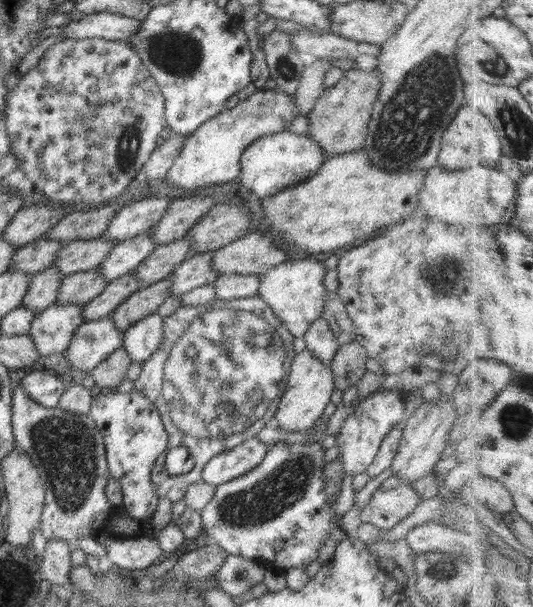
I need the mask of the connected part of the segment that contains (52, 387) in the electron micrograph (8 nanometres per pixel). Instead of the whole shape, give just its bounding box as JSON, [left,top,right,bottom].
[21,369,64,408]

